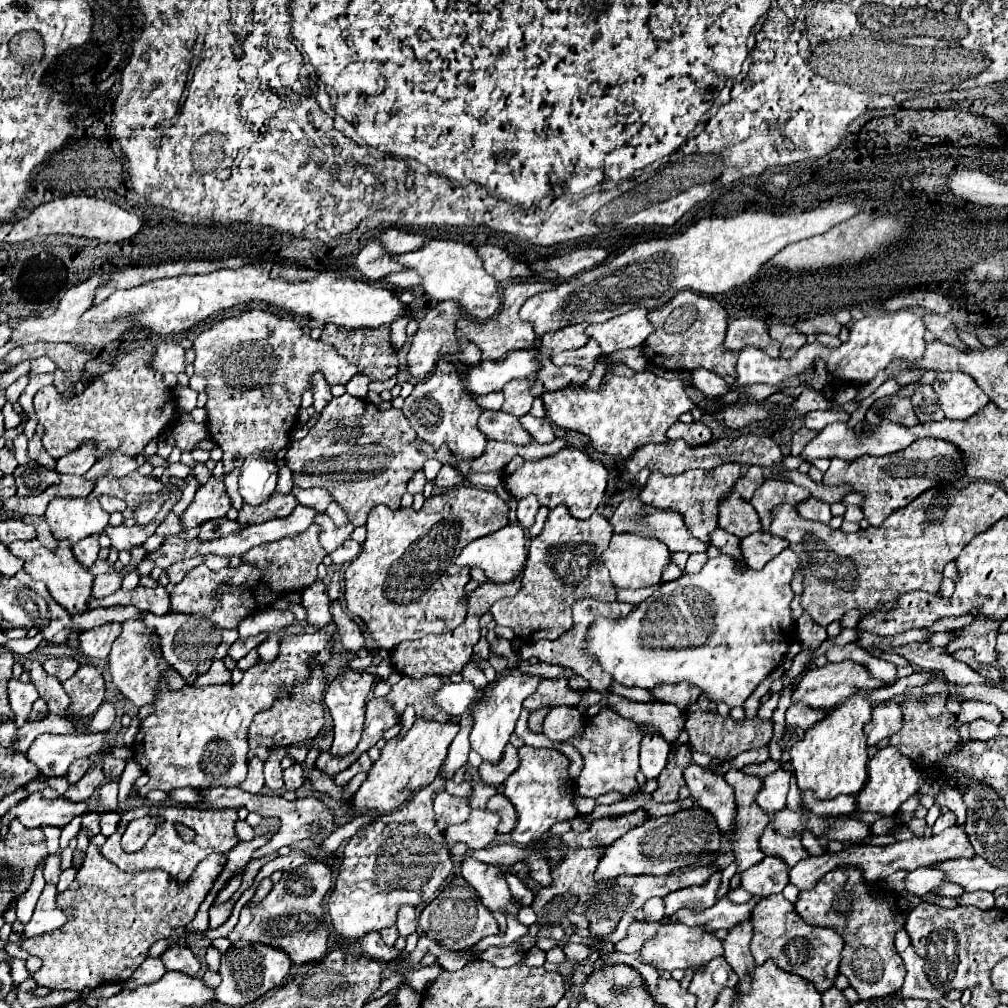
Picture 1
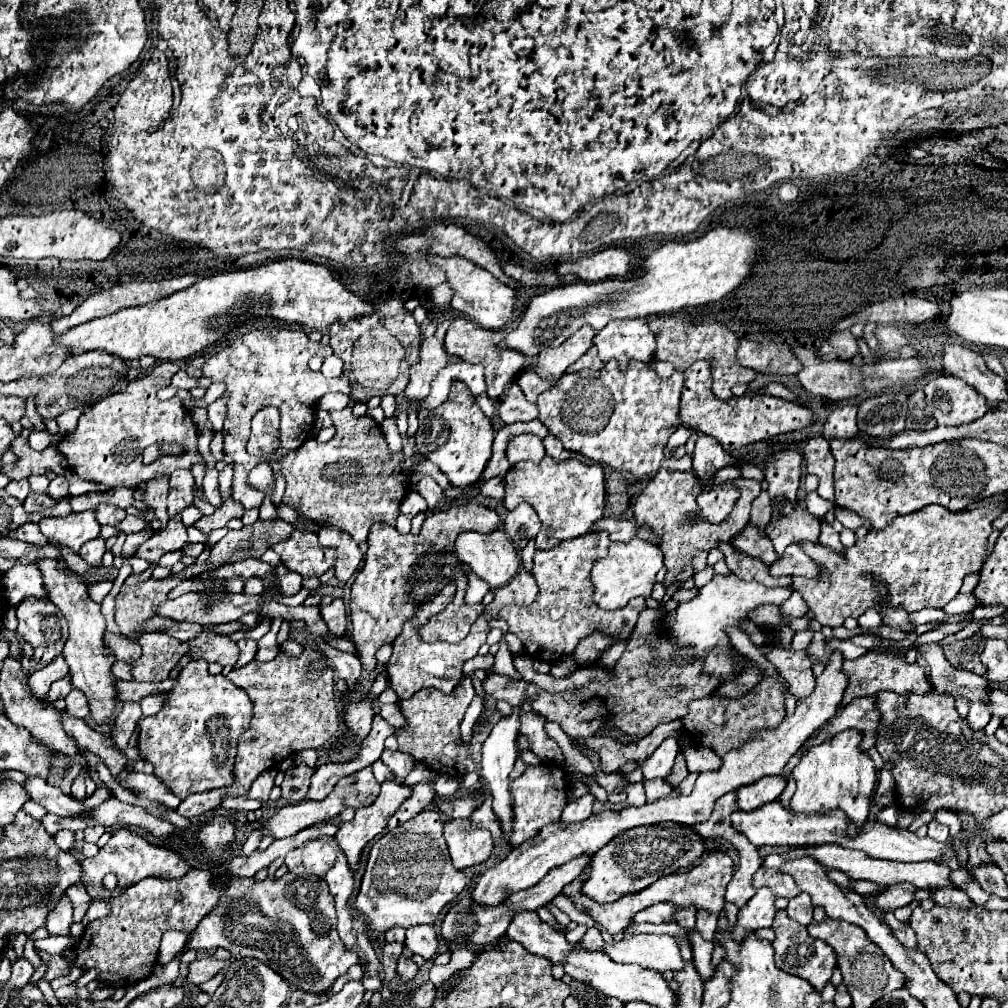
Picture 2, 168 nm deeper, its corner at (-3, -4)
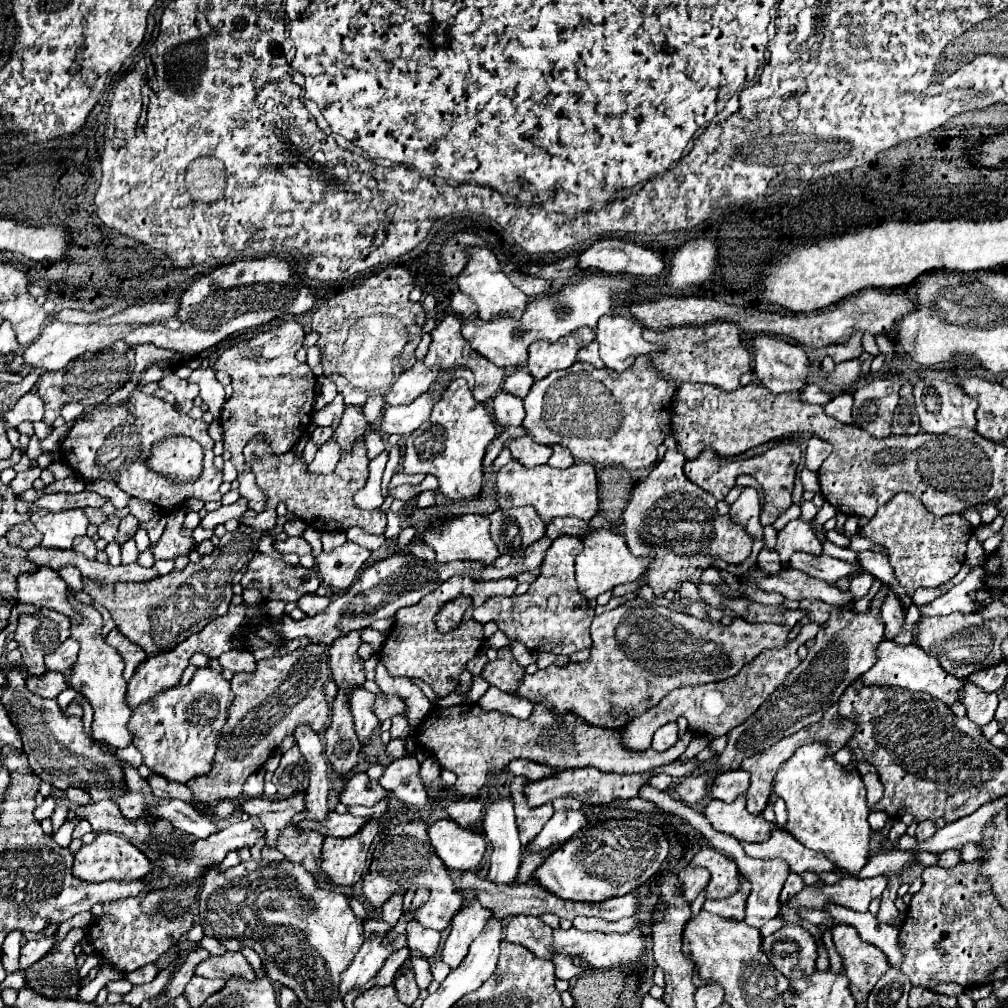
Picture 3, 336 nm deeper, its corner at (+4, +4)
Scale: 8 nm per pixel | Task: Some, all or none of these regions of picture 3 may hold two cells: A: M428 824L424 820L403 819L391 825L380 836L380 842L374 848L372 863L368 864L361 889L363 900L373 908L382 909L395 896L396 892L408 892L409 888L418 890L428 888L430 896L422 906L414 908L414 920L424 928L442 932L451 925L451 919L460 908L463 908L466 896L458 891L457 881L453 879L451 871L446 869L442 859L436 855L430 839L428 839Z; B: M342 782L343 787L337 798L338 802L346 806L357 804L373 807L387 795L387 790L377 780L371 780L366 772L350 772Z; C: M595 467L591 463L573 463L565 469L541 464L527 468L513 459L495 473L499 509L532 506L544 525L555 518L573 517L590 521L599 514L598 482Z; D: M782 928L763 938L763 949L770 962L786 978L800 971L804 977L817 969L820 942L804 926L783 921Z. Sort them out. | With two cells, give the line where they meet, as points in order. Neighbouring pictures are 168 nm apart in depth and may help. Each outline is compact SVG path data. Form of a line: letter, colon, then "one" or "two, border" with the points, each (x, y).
A: one
B: one
C: one
D: one

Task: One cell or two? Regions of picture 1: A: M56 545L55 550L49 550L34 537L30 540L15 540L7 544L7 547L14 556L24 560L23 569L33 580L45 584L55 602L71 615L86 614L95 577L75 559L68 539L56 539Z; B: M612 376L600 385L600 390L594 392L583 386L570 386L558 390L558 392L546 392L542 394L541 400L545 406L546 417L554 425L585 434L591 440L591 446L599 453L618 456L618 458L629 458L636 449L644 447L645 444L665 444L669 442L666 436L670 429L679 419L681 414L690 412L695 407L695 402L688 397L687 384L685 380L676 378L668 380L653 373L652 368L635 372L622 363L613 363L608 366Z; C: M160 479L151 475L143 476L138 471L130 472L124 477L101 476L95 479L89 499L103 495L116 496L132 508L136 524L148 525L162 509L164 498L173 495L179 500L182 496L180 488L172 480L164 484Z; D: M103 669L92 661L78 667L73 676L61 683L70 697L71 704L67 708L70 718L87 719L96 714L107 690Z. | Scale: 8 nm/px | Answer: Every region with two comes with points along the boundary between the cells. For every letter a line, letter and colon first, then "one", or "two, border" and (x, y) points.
A: one
B: one
C: one
D: one

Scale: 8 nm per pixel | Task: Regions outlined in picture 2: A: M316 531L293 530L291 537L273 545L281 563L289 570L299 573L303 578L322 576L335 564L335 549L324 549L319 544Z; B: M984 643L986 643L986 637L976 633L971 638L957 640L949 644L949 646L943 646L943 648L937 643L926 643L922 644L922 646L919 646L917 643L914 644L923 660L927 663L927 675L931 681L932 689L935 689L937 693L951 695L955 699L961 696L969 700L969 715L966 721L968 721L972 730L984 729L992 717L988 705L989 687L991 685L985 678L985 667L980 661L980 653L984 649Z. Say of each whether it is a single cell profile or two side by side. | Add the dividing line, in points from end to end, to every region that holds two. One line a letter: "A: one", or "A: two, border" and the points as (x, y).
A: one
B: two, border (942, 648), (944, 657), (955, 667), (984, 675)

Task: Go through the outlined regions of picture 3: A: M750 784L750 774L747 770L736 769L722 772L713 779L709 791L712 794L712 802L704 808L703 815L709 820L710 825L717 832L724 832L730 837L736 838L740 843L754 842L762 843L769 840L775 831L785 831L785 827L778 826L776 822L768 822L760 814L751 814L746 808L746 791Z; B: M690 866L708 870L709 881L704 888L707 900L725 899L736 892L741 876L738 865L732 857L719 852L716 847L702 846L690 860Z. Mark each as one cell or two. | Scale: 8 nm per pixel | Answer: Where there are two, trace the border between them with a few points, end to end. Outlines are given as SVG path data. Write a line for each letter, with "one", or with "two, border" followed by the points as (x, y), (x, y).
A: two, border (744, 795), (738, 795), (730, 802), (714, 799)
B: one

